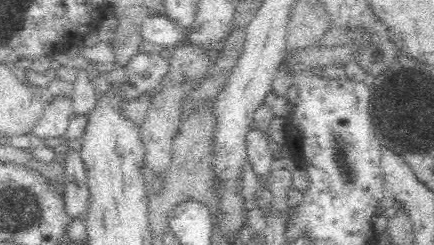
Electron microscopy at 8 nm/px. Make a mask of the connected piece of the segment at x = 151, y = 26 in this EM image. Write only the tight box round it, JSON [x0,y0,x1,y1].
[141,16,183,47]

